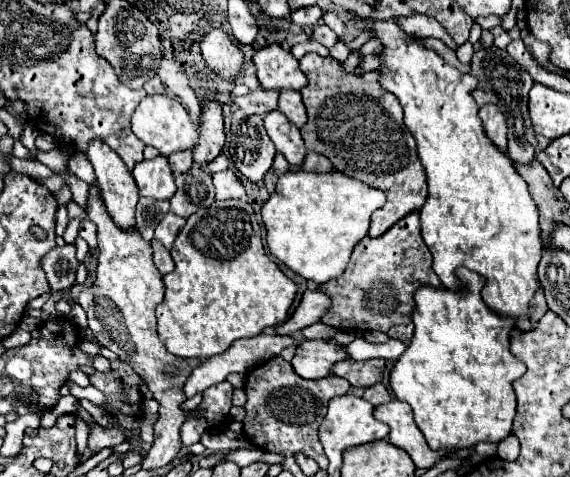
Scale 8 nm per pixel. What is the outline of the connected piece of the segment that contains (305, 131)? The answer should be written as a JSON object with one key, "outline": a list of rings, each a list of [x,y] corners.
{"outline":[[[306,53],[300,59],[300,69],[308,77],[308,85],[300,89],[306,111],[308,111],[308,121],[300,129],[304,145],[306,145],[306,149],[328,157],[336,171],[340,171],[348,177],[354,177],[354,179],[360,179],[370,187],[386,191],[388,201],[384,203],[384,207],[374,211],[370,233],[368,233],[370,237],[378,237],[378,235],[386,233],[406,213],[420,209],[426,201],[426,171],[424,171],[418,151],[416,151],[416,139],[404,125],[404,117],[402,117],[404,113],[402,113],[400,101],[380,85],[378,71],[368,71],[362,75],[346,73],[346,69],[340,61],[336,61],[332,57],[320,57],[318,53]]]}

